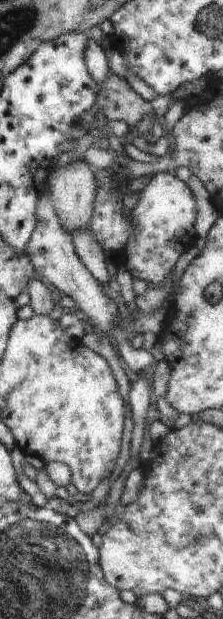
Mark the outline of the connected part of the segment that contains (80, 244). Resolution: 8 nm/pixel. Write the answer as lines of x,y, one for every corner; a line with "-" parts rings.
74,231
71,235
77,255
88,267
89,272
102,285
110,285
111,277
106,269
106,260
101,245
96,241
91,231

